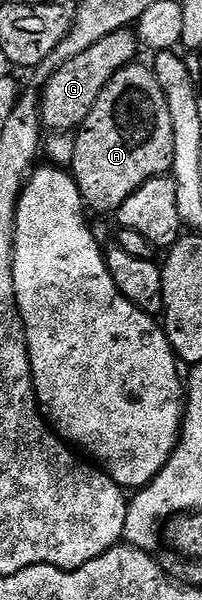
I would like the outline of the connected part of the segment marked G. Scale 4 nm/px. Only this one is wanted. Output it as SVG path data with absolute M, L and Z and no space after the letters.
M124 28L115 34L107 34L107 38L99 38L91 46L91 50L83 50L83 54L71 58L59 70L55 70L44 81L45 89L40 89L41 123L50 133L72 133L85 123L87 114L99 102L99 94L128 64L138 59L139 41L136 31Z

